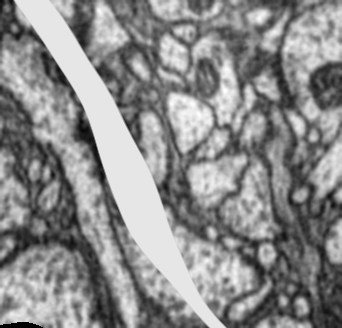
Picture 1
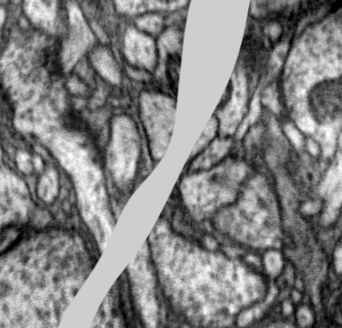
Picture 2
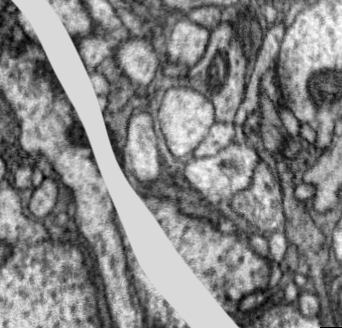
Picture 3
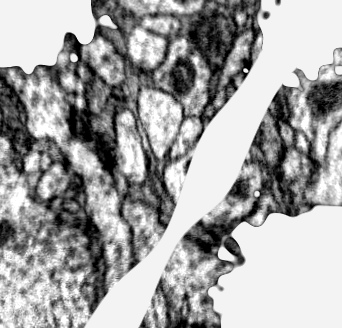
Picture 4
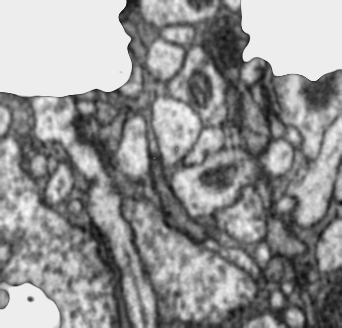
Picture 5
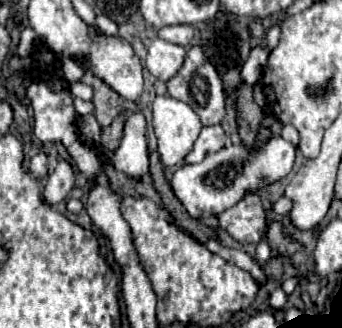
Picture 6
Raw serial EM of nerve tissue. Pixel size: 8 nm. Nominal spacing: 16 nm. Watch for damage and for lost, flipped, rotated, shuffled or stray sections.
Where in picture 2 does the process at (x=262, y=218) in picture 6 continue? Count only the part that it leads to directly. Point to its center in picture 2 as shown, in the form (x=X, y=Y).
(x=253, y=223)

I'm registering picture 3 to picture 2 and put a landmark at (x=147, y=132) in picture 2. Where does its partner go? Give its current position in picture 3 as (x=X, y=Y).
(x=164, y=131)

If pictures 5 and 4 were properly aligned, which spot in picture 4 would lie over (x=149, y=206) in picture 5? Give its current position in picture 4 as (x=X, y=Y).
(x=146, y=205)

